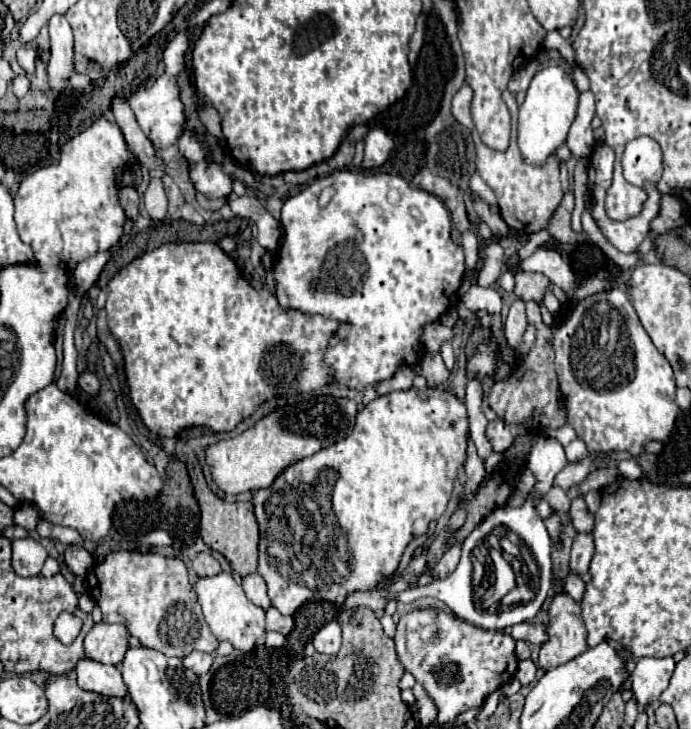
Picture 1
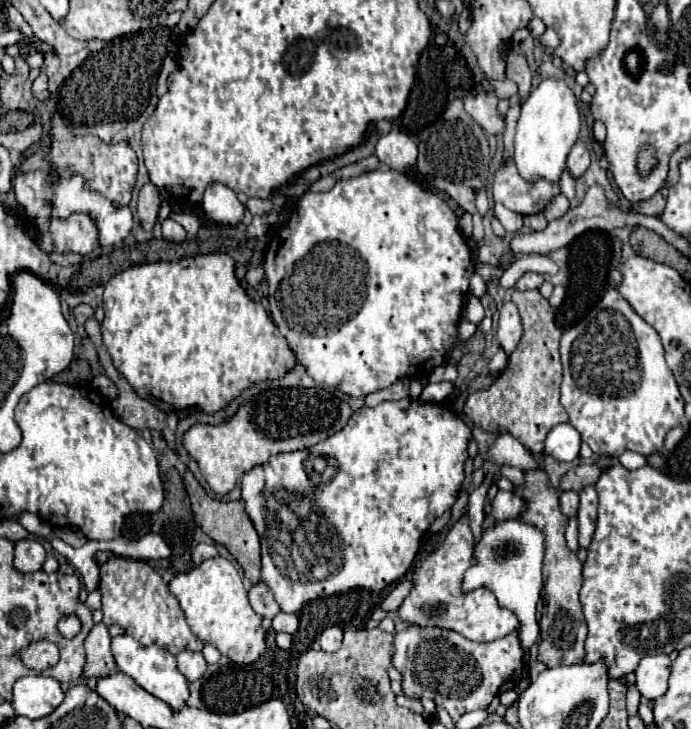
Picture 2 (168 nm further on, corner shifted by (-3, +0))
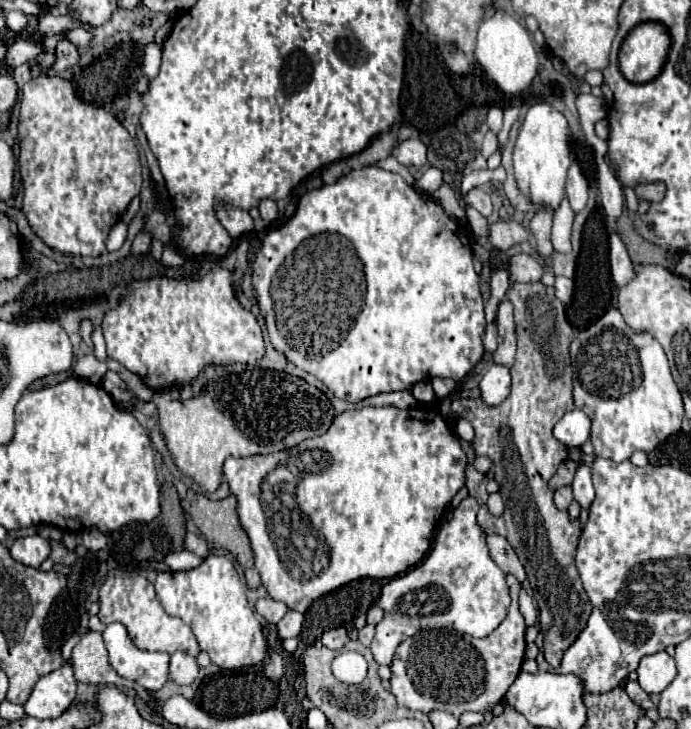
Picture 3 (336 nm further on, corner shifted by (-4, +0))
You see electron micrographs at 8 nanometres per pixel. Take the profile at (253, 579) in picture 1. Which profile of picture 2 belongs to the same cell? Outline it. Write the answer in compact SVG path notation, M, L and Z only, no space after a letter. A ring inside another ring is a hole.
M265 583L253 585L253 589L249 591L249 601L251 601L251 607L265 619L273 619L281 611L277 601L273 599L271 589Z

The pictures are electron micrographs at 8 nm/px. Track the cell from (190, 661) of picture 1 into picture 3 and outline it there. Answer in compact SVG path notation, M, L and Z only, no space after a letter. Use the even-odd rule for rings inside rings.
M176 651L172 653L170 661L170 679L178 685L190 685L198 677L198 663L196 657Z

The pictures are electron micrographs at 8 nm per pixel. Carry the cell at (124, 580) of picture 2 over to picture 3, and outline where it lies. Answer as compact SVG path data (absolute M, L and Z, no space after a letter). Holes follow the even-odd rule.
M118 575L107 577L104 585L100 587L100 613L98 613L102 623L118 621L128 629L130 639L138 649L144 651L186 651L192 655L200 653L198 641L192 633L192 629L180 619L180 617L170 617L164 609L162 603L156 597L154 585L142 577L142 575Z

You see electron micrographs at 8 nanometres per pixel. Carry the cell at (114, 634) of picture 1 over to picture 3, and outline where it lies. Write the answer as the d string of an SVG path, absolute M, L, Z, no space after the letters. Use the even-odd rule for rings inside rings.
M88 631L82 635L82 639L72 651L72 667L74 667L76 679L82 683L116 685L118 689L136 690L138 695L147 702L151 698L148 691L140 688L137 683L126 681L124 677L118 677L118 673L114 673L108 661L108 651L102 641L102 633L98 631Z

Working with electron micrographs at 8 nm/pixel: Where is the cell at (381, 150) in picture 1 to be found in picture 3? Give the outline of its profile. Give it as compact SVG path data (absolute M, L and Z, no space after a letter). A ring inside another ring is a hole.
M406 139L400 141L394 149L392 155L406 167L424 167L426 165L426 147L420 139Z

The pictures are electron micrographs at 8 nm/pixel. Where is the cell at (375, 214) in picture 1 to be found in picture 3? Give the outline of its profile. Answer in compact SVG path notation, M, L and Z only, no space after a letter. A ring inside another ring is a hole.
M364 167L350 171L332 185L322 185L318 189L308 191L306 195L300 197L296 213L282 227L266 233L262 249L258 251L252 267L254 267L252 275L254 295L266 319L272 345L280 353L284 353L284 357L292 361L296 367L320 379L338 399L358 403L370 395L378 395L384 391L412 389L414 383L430 377L450 377L460 381L480 363L484 355L482 347L482 333L486 325L484 301L478 287L478 275L472 267L472 249L468 235L452 217L444 213L444 209L430 195L416 191L396 173L378 167Z

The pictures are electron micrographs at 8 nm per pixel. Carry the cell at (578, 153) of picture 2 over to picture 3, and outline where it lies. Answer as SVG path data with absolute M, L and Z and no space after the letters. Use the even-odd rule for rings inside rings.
M574 161L568 169L568 181L566 181L566 197L570 201L570 207L574 209L574 213L582 211L588 199L588 179L584 177L580 163Z

